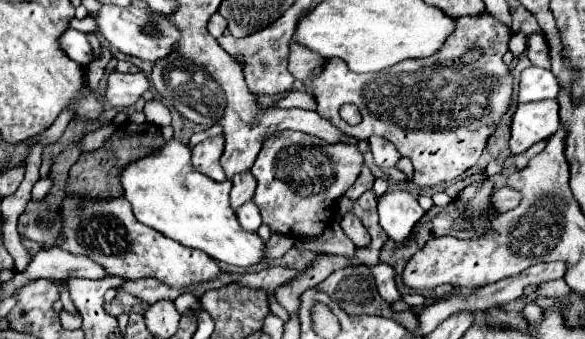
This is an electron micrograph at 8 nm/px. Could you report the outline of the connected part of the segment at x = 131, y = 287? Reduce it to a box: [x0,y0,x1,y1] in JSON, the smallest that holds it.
[116,279,182,303]

